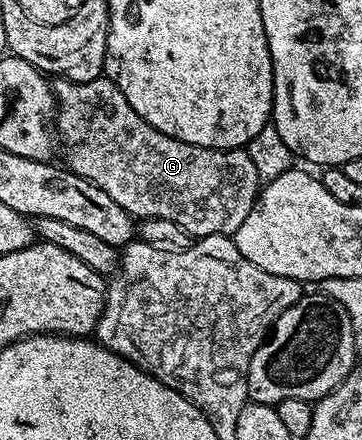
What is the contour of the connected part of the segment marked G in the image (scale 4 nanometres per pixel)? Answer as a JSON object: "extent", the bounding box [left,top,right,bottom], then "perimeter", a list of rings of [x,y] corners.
{"extent":[52,75,260,239],"perimeter":[[[105,75],[92,79],[88,83],[58,79],[53,82],[52,88],[56,102],[56,133],[60,138],[61,148],[62,145],[66,148],[67,162],[65,161],[65,164],[68,169],[76,176],[82,176],[85,180],[90,181],[101,191],[107,192],[124,211],[130,213],[131,217],[135,219],[155,217],[156,219],[171,220],[194,239],[211,237],[217,233],[232,235],[238,230],[240,223],[244,223],[244,219],[248,219],[248,211],[252,211],[255,200],[260,193],[260,180],[256,173],[255,164],[252,163],[252,159],[249,158],[245,148],[209,149],[208,147],[196,147],[192,143],[172,139],[168,135],[164,135],[164,131],[156,131],[156,127],[152,127],[152,123],[140,119],[140,115],[136,115],[136,111],[132,111],[132,103],[128,103],[128,99],[124,99],[124,91],[120,91],[118,84]]]}

